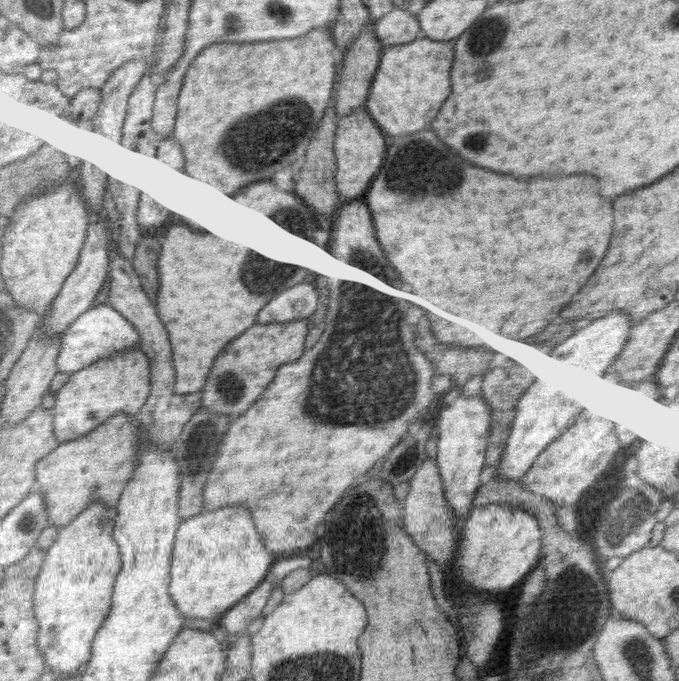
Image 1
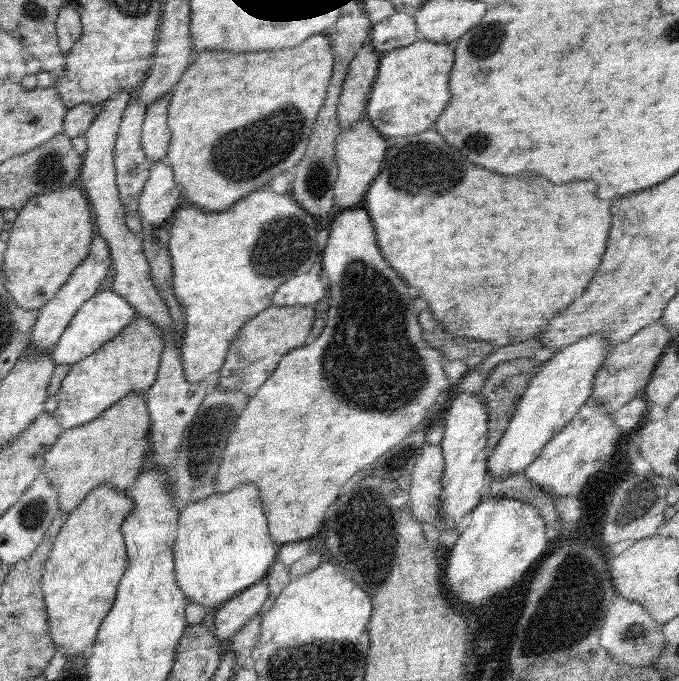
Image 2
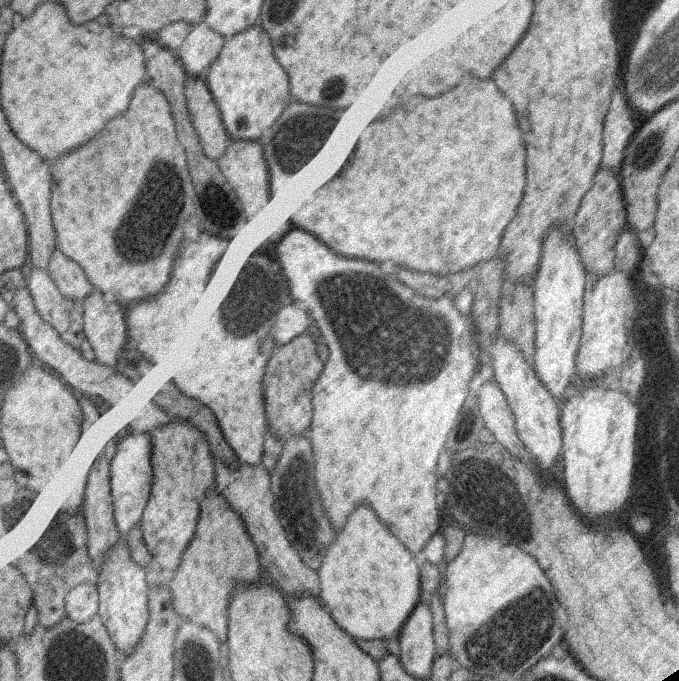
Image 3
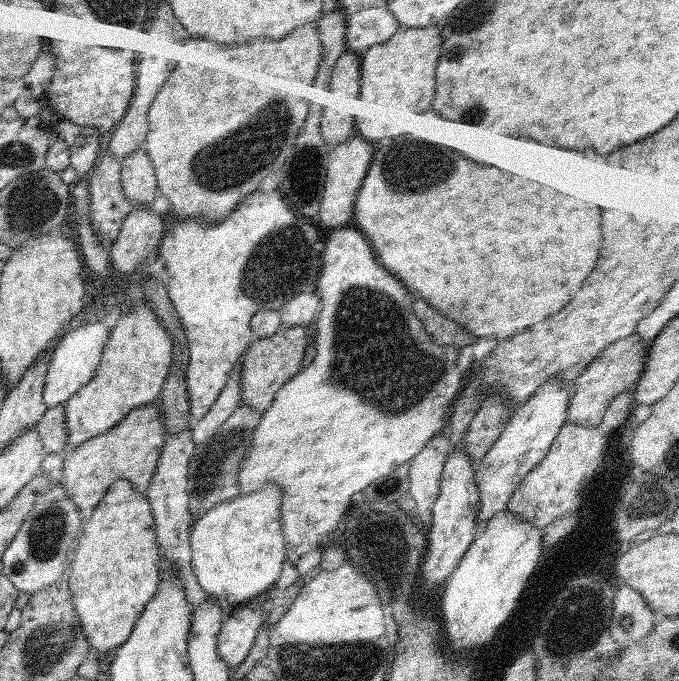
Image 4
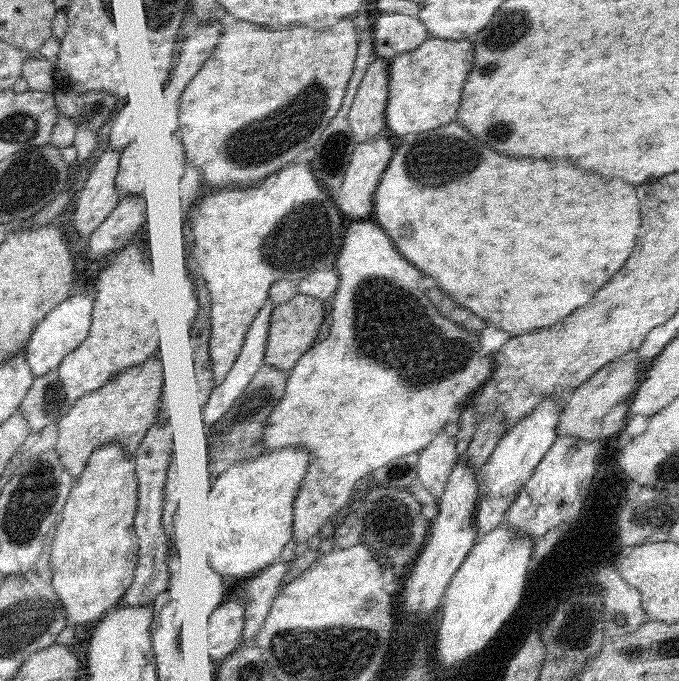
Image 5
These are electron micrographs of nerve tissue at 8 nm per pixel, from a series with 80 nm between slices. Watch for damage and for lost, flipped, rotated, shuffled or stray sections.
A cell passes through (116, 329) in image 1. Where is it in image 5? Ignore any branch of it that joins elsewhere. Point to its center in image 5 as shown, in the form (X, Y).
(58, 335)

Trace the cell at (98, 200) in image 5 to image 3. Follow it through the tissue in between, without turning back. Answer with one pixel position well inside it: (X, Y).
(66, 315)

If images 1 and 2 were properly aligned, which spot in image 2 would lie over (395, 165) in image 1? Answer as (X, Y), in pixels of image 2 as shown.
(394, 167)

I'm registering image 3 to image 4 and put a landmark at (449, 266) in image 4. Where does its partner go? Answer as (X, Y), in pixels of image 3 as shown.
(404, 221)

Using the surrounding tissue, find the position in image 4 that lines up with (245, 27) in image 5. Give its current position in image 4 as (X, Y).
(201, 34)

